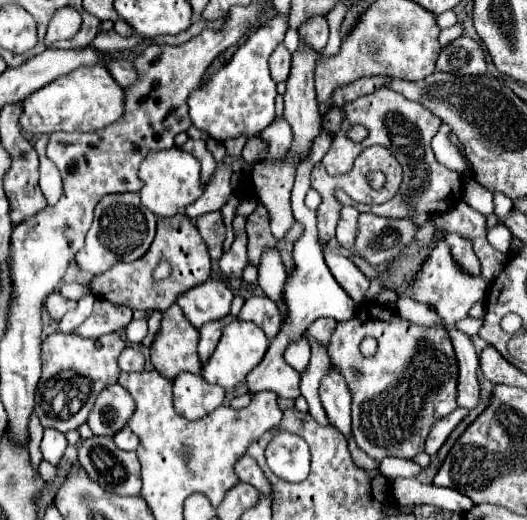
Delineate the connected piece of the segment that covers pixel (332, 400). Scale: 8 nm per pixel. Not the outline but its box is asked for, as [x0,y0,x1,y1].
[319,370,351,438]

